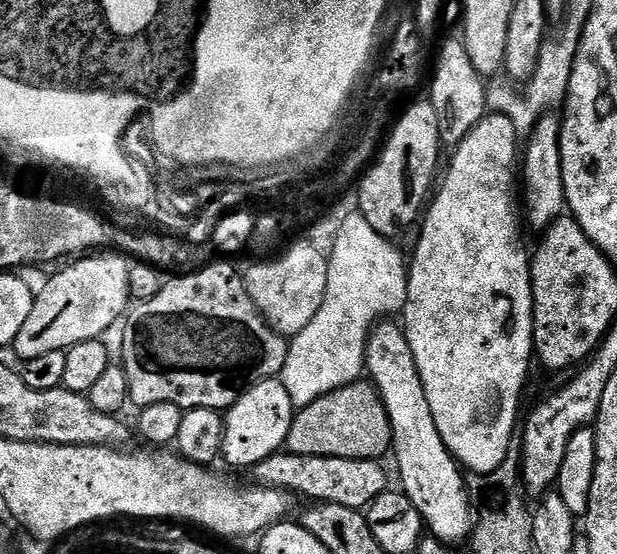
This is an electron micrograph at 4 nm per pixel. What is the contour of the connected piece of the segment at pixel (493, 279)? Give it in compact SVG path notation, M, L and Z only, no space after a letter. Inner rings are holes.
M490 112L464 136L459 146L453 147L452 154L454 159L446 170L446 179L442 187L440 182L425 211L414 259L411 257L408 262L408 296L400 318L440 440L444 440L463 471L484 475L500 468L508 456L510 441L516 435L514 425L520 422L518 405L522 402L530 358L532 362L535 357L531 255L528 246L526 250L522 243L524 222L513 194L520 139L513 130L512 120Z

